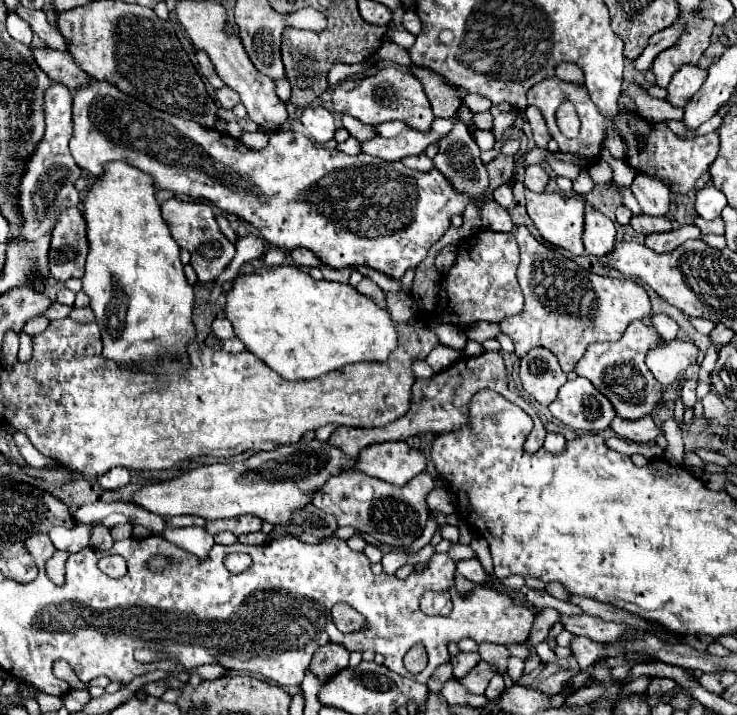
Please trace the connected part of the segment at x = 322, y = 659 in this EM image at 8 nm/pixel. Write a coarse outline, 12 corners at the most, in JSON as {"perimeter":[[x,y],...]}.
{"perimeter":[[339,643],[319,647],[311,671],[323,683],[327,673],[345,669],[349,651]]}

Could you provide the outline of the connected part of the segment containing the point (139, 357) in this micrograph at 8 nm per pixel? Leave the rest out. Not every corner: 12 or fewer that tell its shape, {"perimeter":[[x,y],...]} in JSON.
{"perimeter":[[113,161],[83,199],[103,357],[195,339],[155,181]]}

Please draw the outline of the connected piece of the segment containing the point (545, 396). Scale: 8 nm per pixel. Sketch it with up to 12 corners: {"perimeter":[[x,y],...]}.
{"perimeter":[[547,349],[521,359],[523,389],[553,403],[567,377]]}

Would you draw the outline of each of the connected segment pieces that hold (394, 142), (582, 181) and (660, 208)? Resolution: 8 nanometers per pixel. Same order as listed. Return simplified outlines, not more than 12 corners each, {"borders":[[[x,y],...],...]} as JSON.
{"borders":[[[435,119],[431,133],[403,131],[397,137],[361,141],[361,151],[385,161],[419,155],[451,131]],[[579,174],[573,181],[573,191],[585,195],[592,191],[594,182],[590,176]],[[637,173],[631,185],[645,215],[667,215],[671,191],[663,179]]]}

